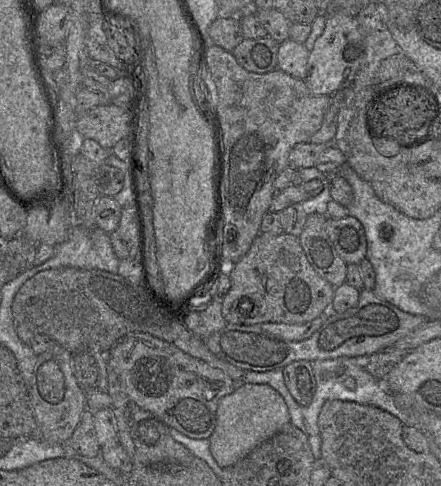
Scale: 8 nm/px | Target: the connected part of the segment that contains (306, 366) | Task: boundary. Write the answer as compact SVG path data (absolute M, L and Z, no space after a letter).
M293 361L283 367L282 371L284 383L294 400L301 406L309 405L316 390L312 362Z

